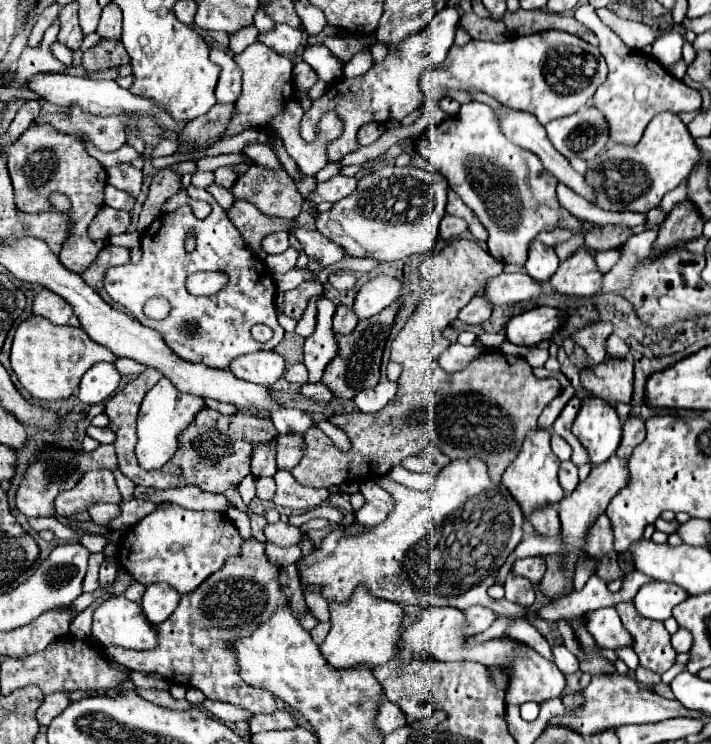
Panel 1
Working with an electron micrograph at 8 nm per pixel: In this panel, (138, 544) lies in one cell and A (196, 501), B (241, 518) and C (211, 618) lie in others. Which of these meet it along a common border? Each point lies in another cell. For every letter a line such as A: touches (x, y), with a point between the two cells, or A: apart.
A: touches (191, 508)
B: touches (235, 525)
C: touches (216, 571)

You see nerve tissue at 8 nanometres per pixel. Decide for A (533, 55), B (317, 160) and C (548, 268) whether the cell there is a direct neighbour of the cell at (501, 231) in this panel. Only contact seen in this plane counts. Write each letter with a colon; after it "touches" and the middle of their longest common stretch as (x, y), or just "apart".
A: touches (432, 124)
B: apart
C: touches (527, 253)

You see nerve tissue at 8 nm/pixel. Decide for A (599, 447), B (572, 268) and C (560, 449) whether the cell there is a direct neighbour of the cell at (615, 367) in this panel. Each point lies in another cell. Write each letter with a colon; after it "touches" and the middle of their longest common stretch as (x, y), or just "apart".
A: touches (602, 399)
B: apart
C: apart

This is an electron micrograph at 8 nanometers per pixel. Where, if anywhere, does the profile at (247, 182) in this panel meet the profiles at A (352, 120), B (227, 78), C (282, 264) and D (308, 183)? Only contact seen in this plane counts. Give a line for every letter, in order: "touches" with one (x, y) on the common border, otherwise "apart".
A: apart
B: apart
C: apart
D: touches (298, 190)

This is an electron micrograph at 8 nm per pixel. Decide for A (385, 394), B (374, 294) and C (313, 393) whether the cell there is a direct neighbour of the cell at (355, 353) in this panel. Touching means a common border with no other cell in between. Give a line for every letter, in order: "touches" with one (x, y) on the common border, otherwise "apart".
A: touches (364, 388)
B: touches (380, 311)
C: touches (328, 388)

